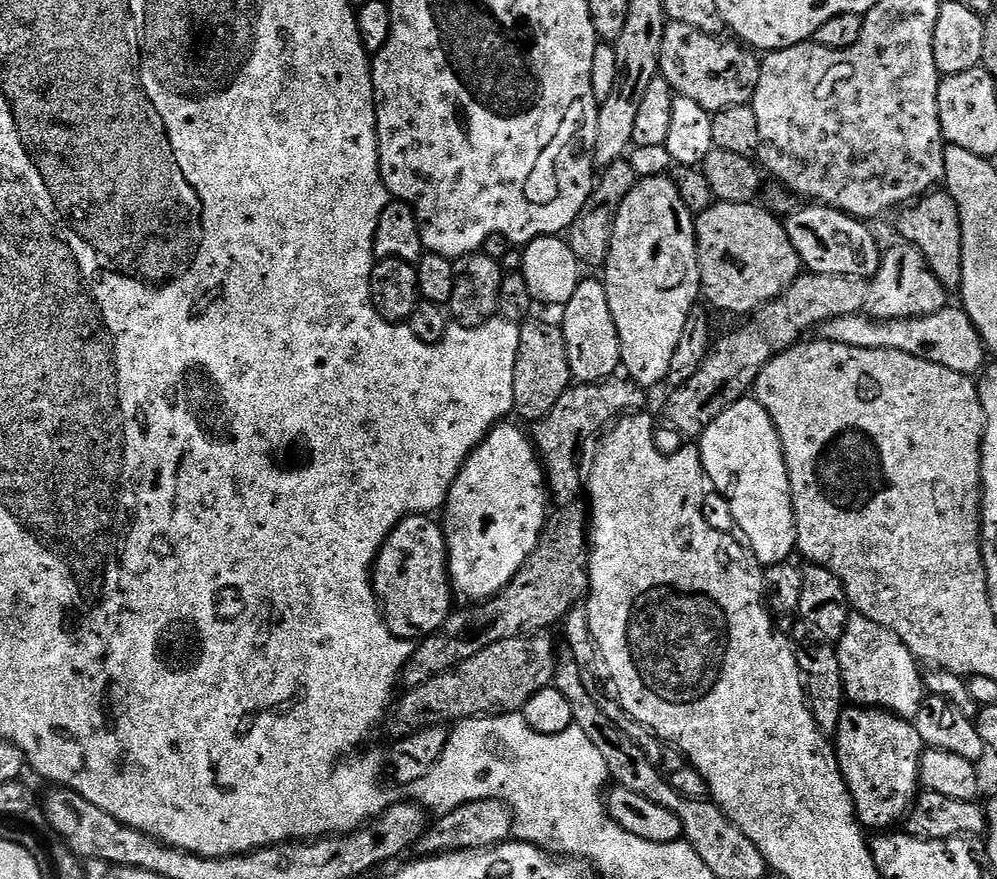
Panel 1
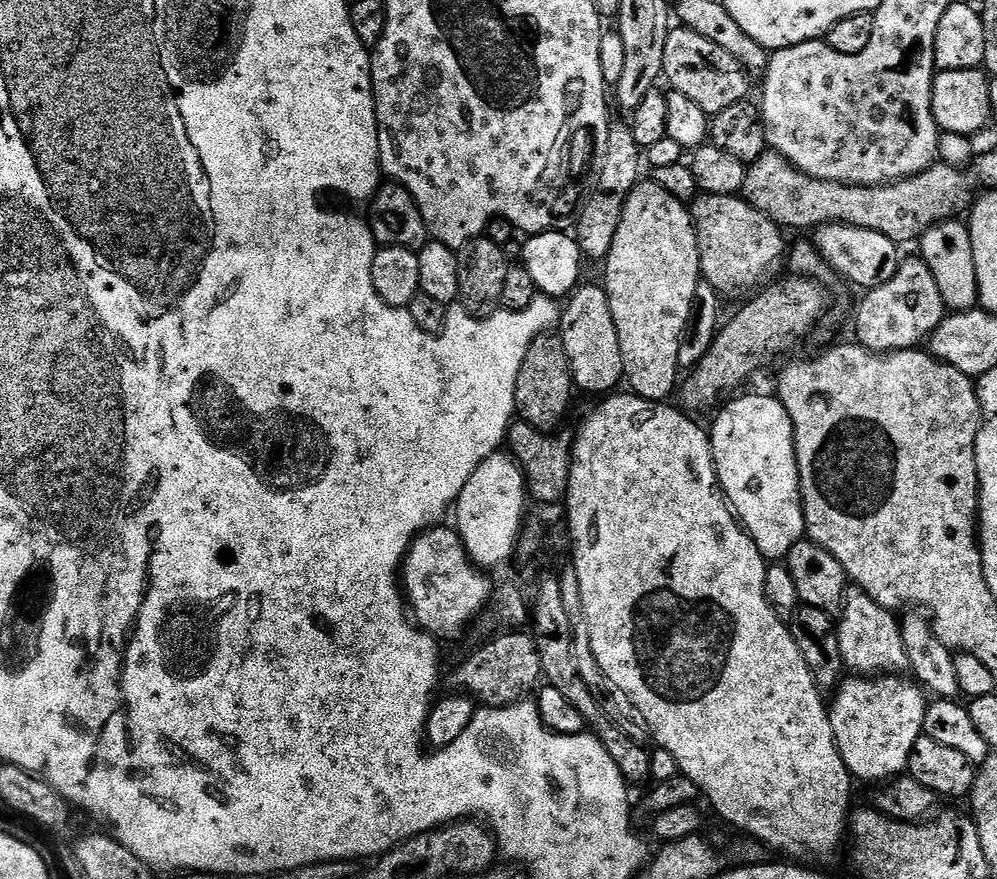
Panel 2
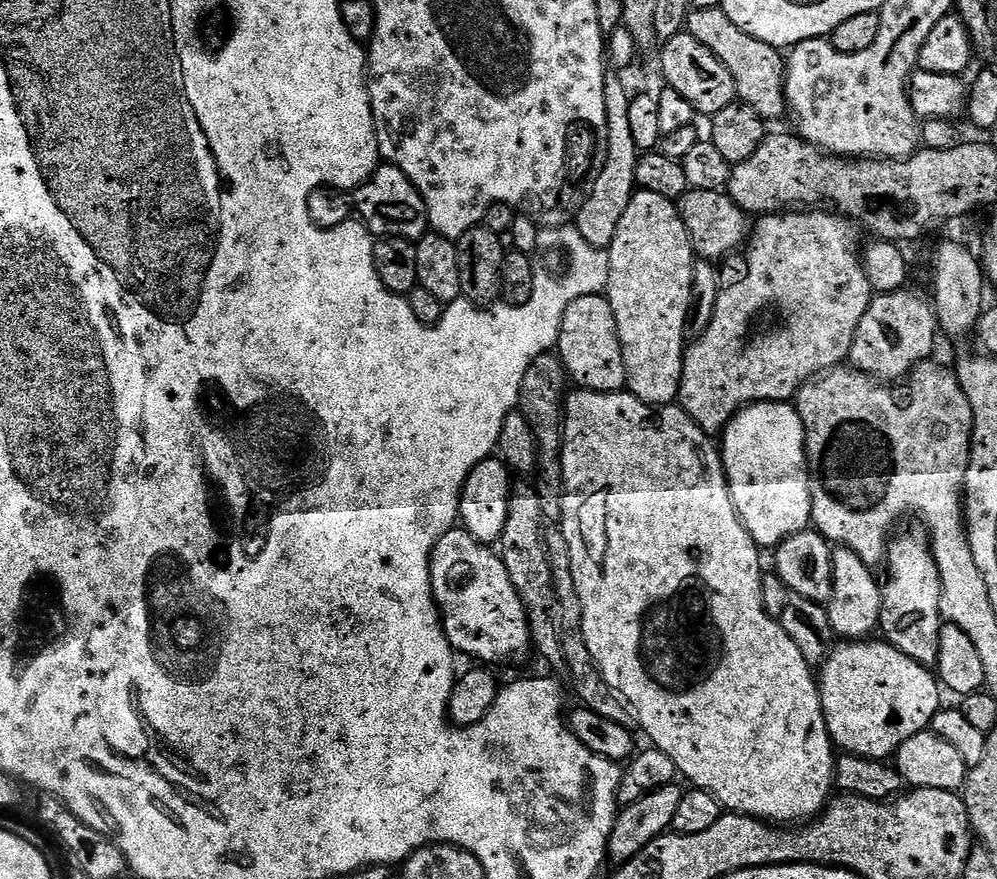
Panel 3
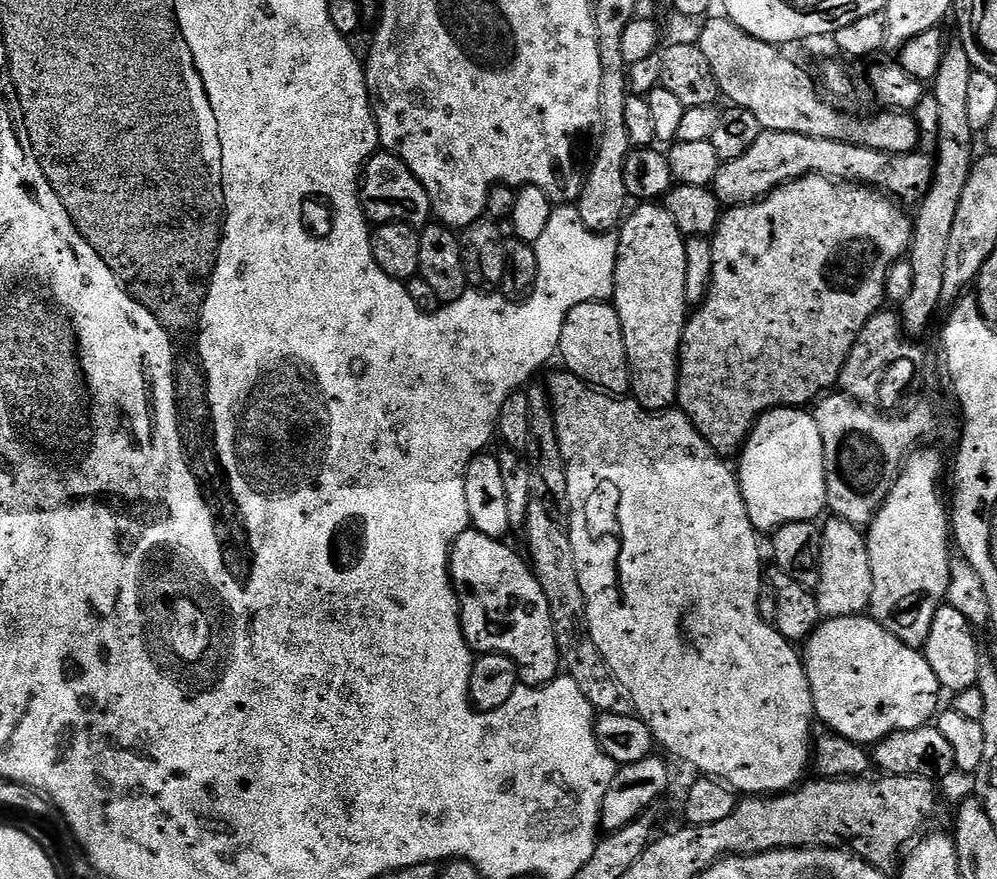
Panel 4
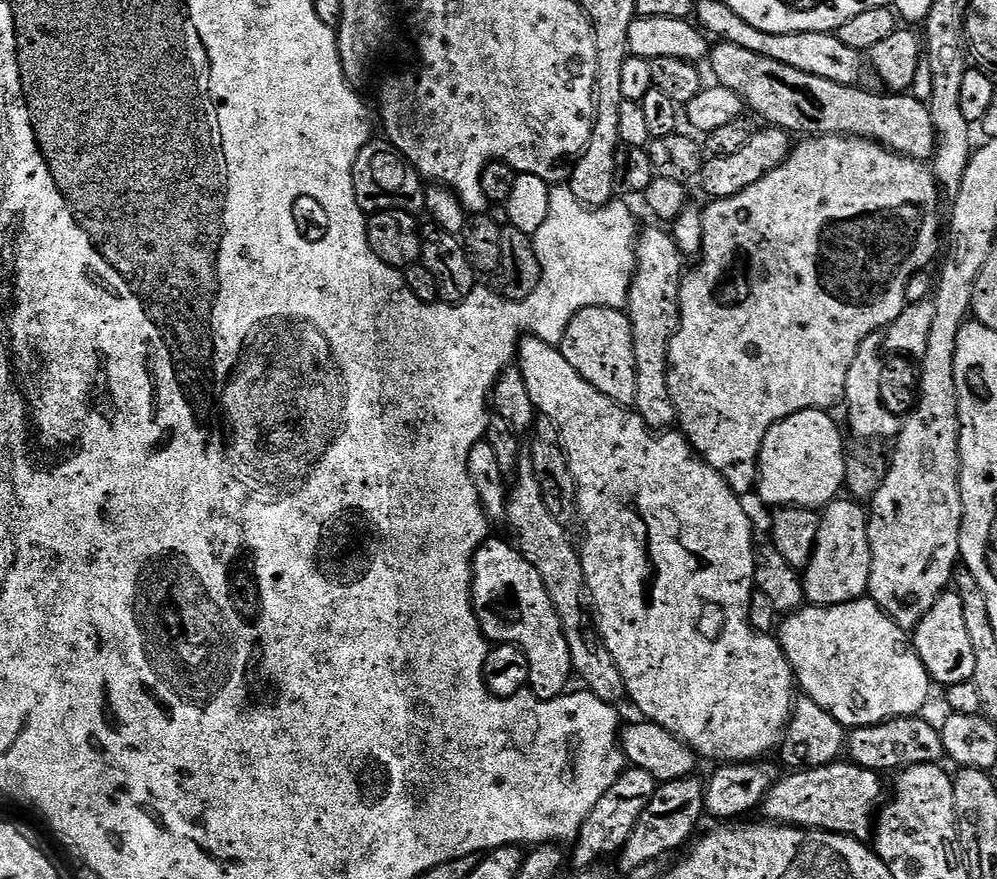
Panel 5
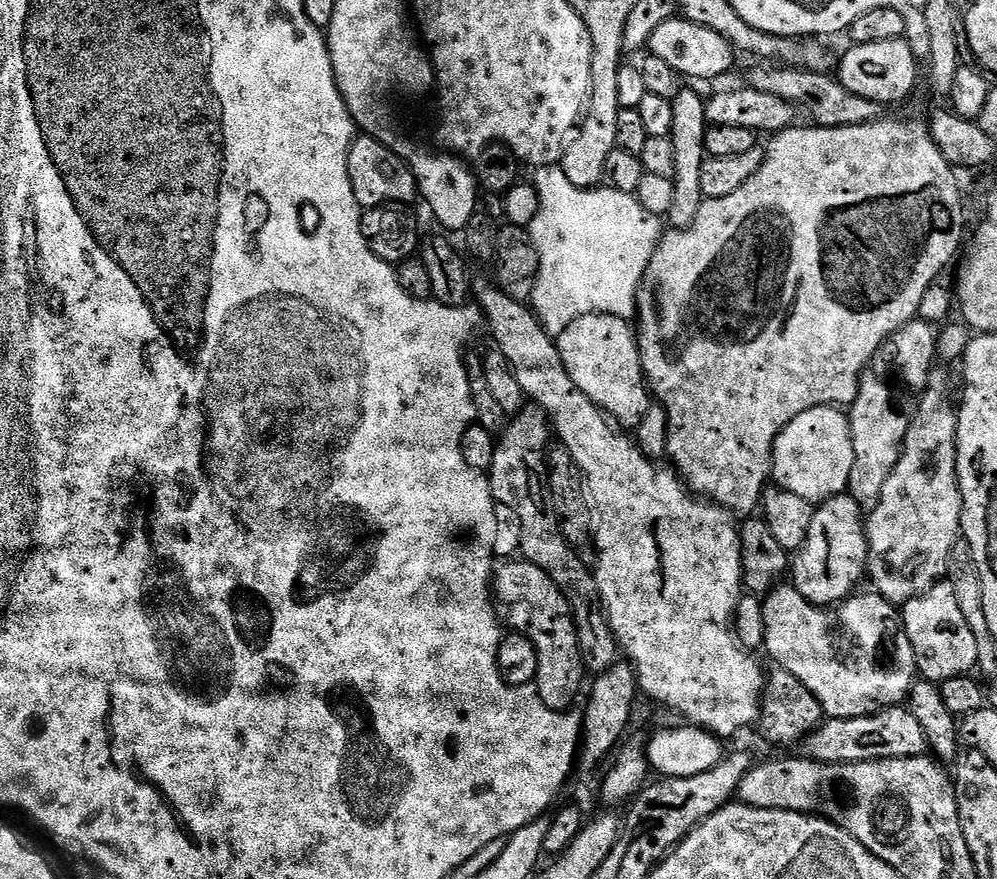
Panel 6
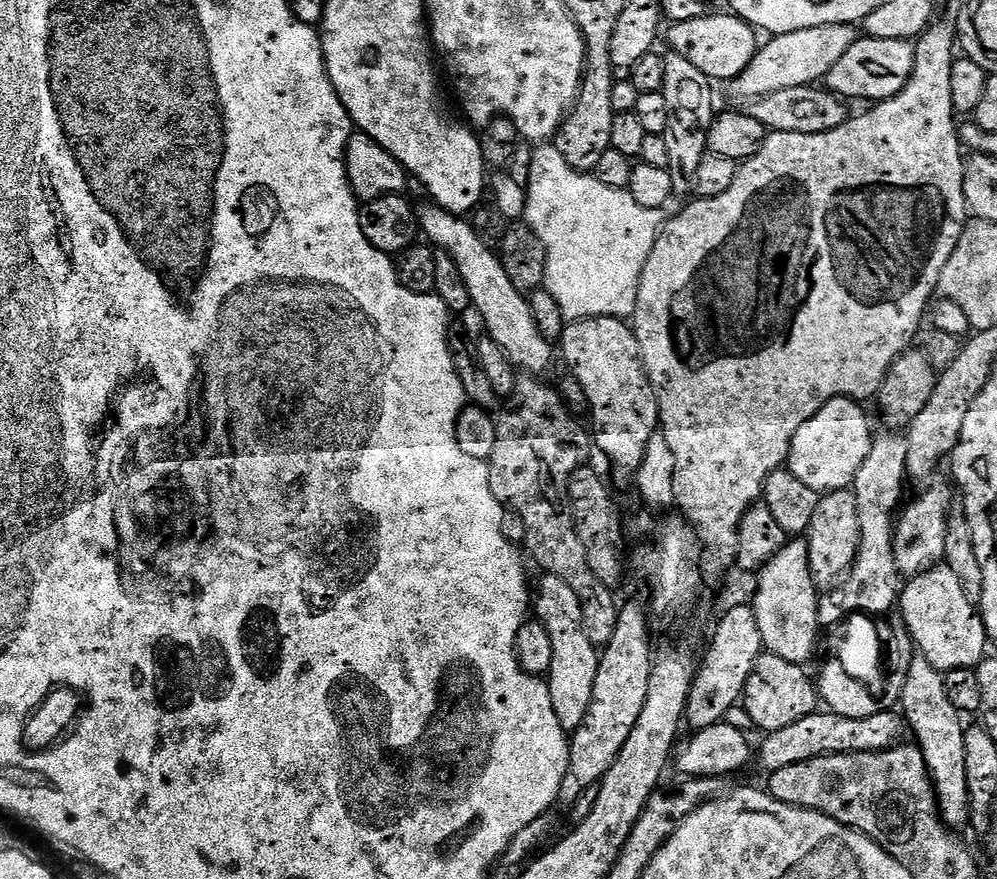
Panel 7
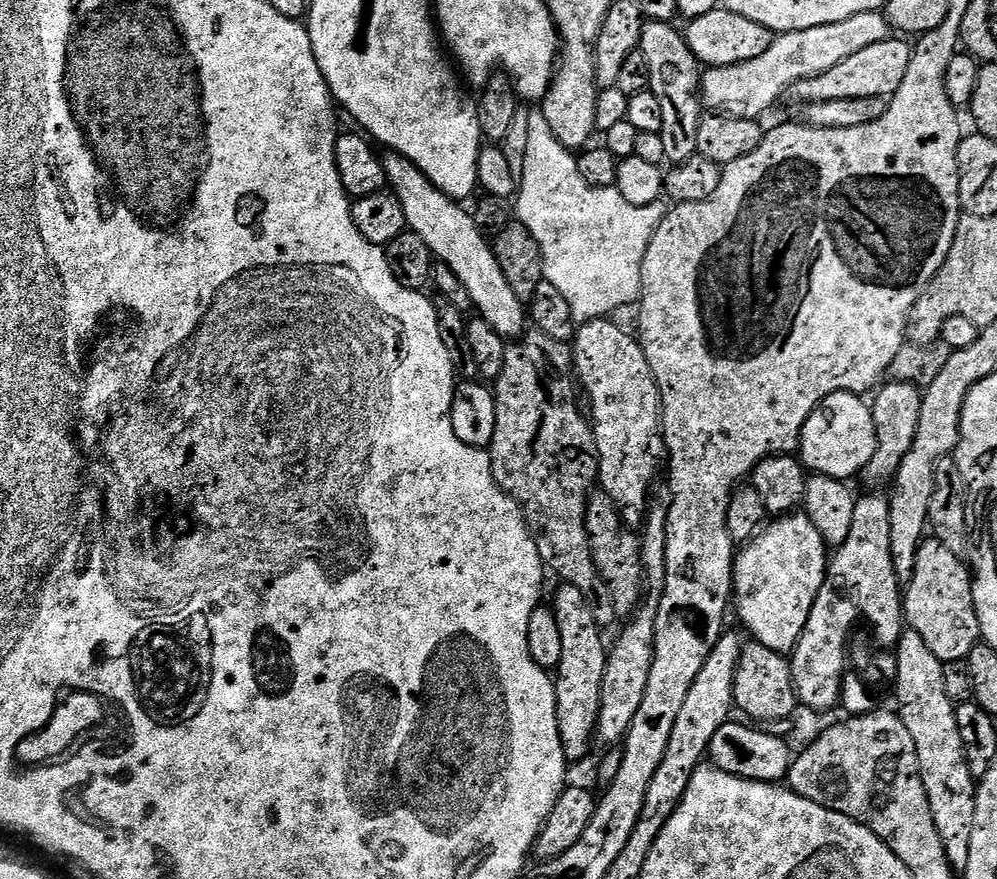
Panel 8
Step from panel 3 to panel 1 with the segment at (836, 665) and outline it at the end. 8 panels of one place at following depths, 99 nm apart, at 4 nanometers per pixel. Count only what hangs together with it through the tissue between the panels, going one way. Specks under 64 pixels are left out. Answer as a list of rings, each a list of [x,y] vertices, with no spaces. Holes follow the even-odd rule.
[[[845,707],[834,733],[842,778],[865,829],[892,830],[907,817],[920,788],[920,756],[925,744],[915,723],[883,708]]]

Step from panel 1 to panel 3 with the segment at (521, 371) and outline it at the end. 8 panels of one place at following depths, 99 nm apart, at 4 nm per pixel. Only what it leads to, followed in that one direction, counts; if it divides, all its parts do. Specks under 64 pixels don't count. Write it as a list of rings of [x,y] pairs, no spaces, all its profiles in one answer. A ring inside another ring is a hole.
[[[549,354],[534,358],[534,362],[530,362],[530,370],[526,370],[526,378],[522,378],[522,386],[524,388],[520,391],[520,403],[518,405],[518,410],[526,418],[526,422],[536,439],[538,475],[535,477],[534,483],[537,494],[542,498],[544,515],[552,522],[559,521],[562,514],[562,502],[564,501],[564,475],[560,465],[560,451],[564,445],[564,401],[566,399],[566,387],[564,388],[564,384],[566,385],[566,373],[559,355]]]

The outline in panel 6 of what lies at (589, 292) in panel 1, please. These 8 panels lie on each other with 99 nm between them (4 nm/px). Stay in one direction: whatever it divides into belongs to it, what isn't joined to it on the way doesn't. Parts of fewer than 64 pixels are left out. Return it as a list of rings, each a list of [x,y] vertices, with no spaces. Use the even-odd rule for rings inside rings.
[[[586,314],[582,318],[574,318],[574,322],[570,322],[570,326],[566,326],[566,330],[562,330],[562,334],[555,337],[555,341],[566,374],[570,374],[570,382],[574,382],[574,386],[578,386],[578,390],[582,390],[582,394],[586,394],[590,402],[598,405],[621,429],[634,430],[646,415],[650,403],[650,389],[644,378],[640,345],[633,325],[610,314]]]

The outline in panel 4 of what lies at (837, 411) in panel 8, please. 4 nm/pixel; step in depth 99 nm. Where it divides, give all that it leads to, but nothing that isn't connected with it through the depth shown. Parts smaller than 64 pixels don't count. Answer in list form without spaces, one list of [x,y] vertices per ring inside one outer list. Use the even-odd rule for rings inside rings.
[[[803,407],[769,408],[756,424],[738,453],[738,479],[750,522],[757,533],[771,534],[783,524],[815,521],[825,515],[826,454],[822,433],[811,411]]]

